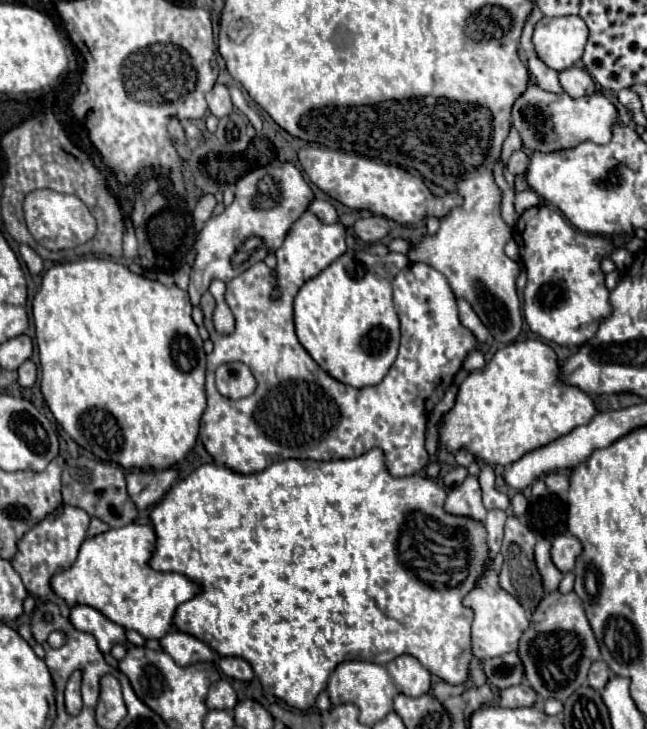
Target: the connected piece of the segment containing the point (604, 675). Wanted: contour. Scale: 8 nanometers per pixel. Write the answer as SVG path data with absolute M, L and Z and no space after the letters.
M596 660L596 662L592 664L590 672L588 672L588 684L590 684L594 690L602 692L602 688L608 684L610 676L612 676L612 672L610 672L610 668L606 666L606 662L604 662L604 660Z

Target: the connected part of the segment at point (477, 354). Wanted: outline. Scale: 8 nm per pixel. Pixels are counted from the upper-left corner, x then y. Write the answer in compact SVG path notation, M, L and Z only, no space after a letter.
M478 348L470 350L468 356L466 356L466 360L464 360L464 364L462 364L462 368L464 368L464 372L468 372L468 374L474 372L474 370L484 368L484 354L482 354L482 350L478 350Z

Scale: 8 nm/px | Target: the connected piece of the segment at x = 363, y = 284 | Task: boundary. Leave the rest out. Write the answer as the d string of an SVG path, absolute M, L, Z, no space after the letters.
M348 250L340 258L336 258L328 268L324 268L318 276L310 278L294 298L294 324L300 344L308 350L308 354L320 364L324 372L336 378L342 384L354 388L366 388L382 382L386 372L398 354L400 342L400 324L392 304L392 280L396 272L390 272L388 262L380 256L372 256L368 252Z

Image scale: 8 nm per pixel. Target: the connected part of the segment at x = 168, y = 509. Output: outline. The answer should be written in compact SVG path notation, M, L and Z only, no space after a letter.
M372 448L370 452L358 458L344 458L330 462L316 462L316 460L274 462L266 470L248 476L232 472L226 466L204 464L196 468L190 476L180 480L176 486L172 486L170 492L164 496L164 500L152 508L150 518L158 540L150 566L154 570L184 574L188 578L194 578L202 586L202 592L196 598L178 606L174 616L176 628L206 642L220 656L244 658L252 666L254 674L260 678L264 690L282 698L288 706L300 710L314 706L316 696L326 688L330 672L336 668L336 664L344 660L366 660L376 664L388 664L396 656L410 654L418 658L428 672L446 680L448 684L464 684L472 660L470 626L474 612L472 608L466 608L462 600L466 598L468 592L476 588L476 582L480 580L482 572L486 572L486 568L490 566L490 550L486 542L484 524L470 516L448 514L444 510L444 500L446 500L446 488L444 486L440 488L440 484L430 478L424 476L394 478L386 470L386 462L380 448Z

